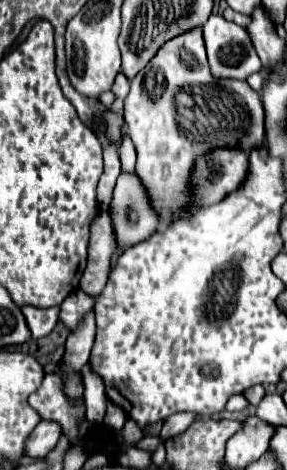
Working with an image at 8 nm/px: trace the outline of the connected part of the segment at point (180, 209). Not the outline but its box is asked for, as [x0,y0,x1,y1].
[123,29,265,221]

